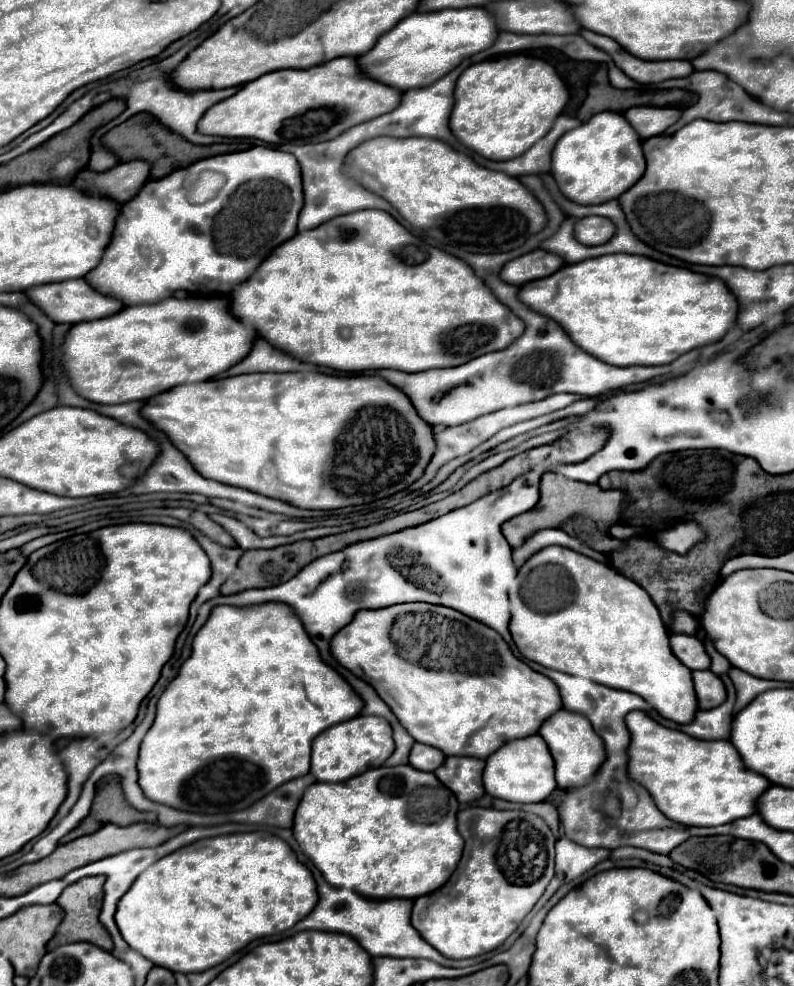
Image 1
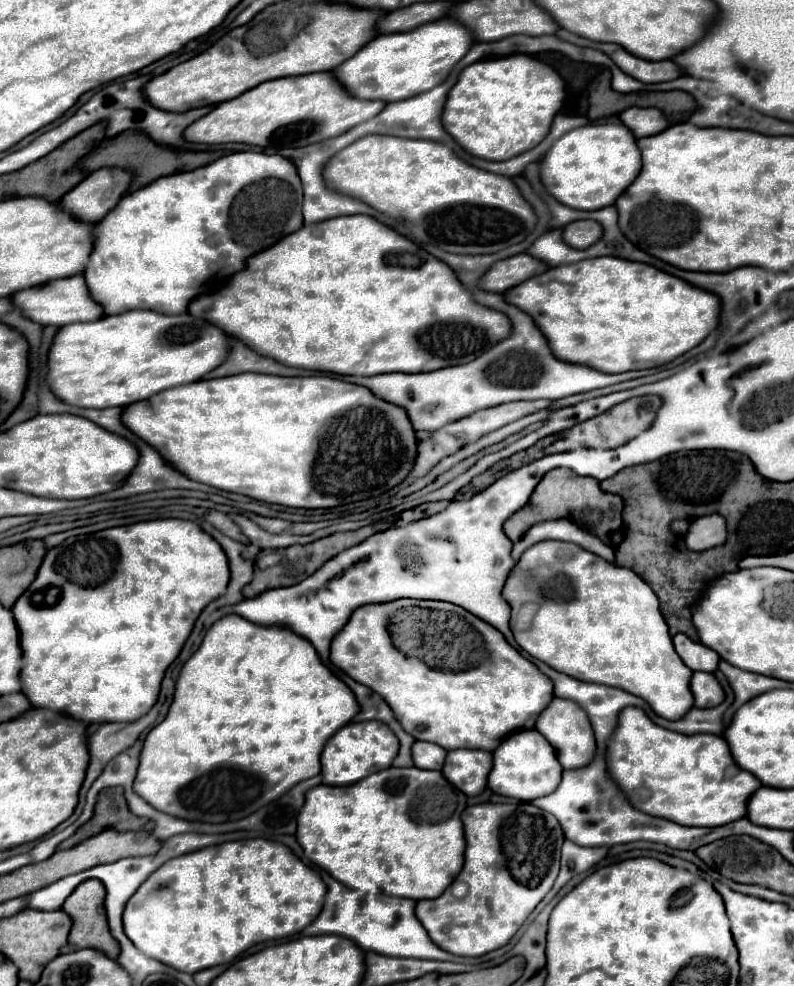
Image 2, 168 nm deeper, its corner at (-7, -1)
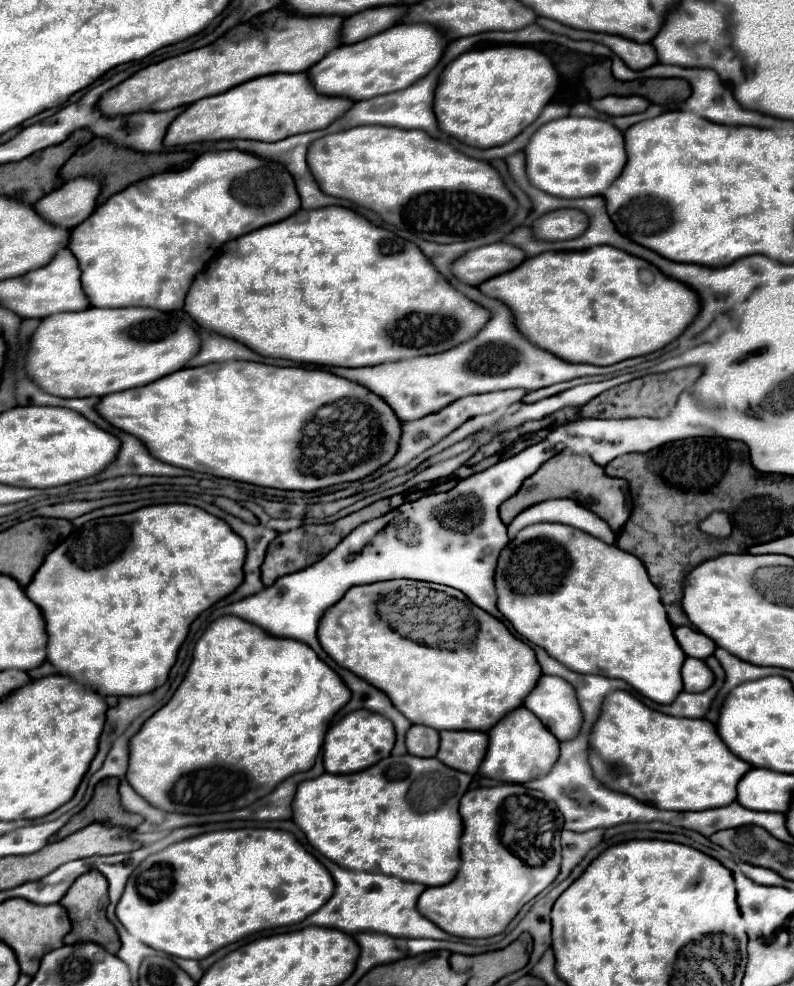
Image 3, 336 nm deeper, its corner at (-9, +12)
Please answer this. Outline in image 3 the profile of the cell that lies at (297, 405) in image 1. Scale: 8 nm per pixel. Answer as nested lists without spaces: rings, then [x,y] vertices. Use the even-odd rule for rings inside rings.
[[[242,360],[240,362],[220,362],[220,364],[214,362],[214,364],[206,364],[206,366],[198,366],[198,368],[182,368],[170,376],[164,376],[162,380],[156,380],[154,384],[146,384],[142,388],[132,388],[126,392],[116,392],[116,394],[104,396],[96,408],[98,408],[100,416],[106,418],[112,426],[144,440],[146,448],[154,454],[154,458],[158,458],[166,464],[220,476],[220,478],[230,478],[230,480],[238,480],[238,482],[248,482],[248,484],[256,484],[256,486],[280,488],[280,490],[302,490],[304,492],[304,488],[294,488],[294,486],[312,486],[306,490],[306,492],[312,492],[312,490],[336,486],[338,482],[342,484],[342,482],[362,480],[394,458],[394,454],[398,452],[398,438],[402,436],[402,422],[398,420],[398,416],[394,416],[394,410],[380,396],[374,396],[374,392],[370,392],[368,388],[364,388],[358,382],[344,380],[332,372],[318,370],[318,368],[280,368],[280,366],[270,366],[270,364],[260,364],[260,362],[242,362]]]

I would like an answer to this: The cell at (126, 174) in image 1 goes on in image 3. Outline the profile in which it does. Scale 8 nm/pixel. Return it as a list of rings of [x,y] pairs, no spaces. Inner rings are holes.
[[[78,176],[40,198],[34,208],[48,222],[72,230],[94,212],[100,190],[102,182],[98,178]]]

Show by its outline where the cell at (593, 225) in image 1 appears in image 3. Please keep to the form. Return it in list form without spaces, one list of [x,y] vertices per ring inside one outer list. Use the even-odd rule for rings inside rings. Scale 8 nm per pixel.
[[[554,210],[544,214],[532,224],[534,236],[540,240],[572,240],[574,236],[582,236],[586,232],[586,214],[578,210]]]

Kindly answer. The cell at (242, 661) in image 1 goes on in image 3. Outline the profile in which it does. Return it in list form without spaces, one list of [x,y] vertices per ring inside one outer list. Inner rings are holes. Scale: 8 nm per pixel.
[[[234,614],[222,616],[222,618],[214,620],[212,624],[208,624],[206,632],[196,642],[192,664],[184,676],[182,684],[170,698],[170,702],[166,706],[162,706],[156,714],[152,714],[144,722],[140,732],[130,740],[130,766],[128,766],[126,778],[128,778],[130,786],[144,800],[148,800],[152,806],[166,810],[166,812],[210,814],[210,812],[228,812],[228,810],[238,810],[238,808],[250,806],[254,800],[270,794],[288,776],[310,770],[314,766],[314,760],[322,748],[324,734],[326,734],[332,718],[336,716],[336,712],[340,708],[344,708],[348,704],[348,700],[350,700],[350,690],[346,688],[346,684],[342,684],[340,676],[326,662],[322,662],[308,644],[302,644],[300,640],[274,638],[268,632],[262,632],[262,628],[258,628],[256,624],[248,624],[246,620],[242,620]]]

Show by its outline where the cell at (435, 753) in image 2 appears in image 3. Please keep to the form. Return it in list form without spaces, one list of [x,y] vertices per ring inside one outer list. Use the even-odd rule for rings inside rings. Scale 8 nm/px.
[[[412,726],[406,734],[406,746],[408,746],[408,754],[412,756],[422,756],[422,758],[436,756],[440,746],[440,734],[434,728]]]

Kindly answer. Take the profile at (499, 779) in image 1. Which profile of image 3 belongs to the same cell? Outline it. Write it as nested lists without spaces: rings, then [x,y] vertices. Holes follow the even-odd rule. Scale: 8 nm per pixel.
[[[516,708],[514,712],[506,714],[490,732],[490,744],[488,754],[480,766],[480,774],[488,776],[498,782],[512,782],[512,784],[526,784],[538,776],[546,776],[550,768],[554,766],[554,760],[558,760],[560,742],[554,738],[554,734],[528,710],[528,708]]]

